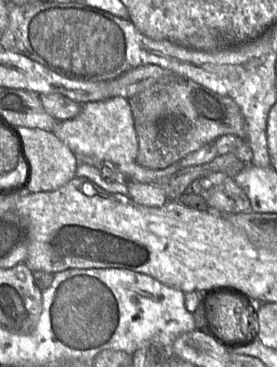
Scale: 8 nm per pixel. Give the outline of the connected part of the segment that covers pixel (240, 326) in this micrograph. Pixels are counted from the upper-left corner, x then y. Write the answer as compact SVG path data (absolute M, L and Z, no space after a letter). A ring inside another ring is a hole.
M219 291L205 305L213 331L226 340L244 338L249 332L250 312L245 301L237 295Z

